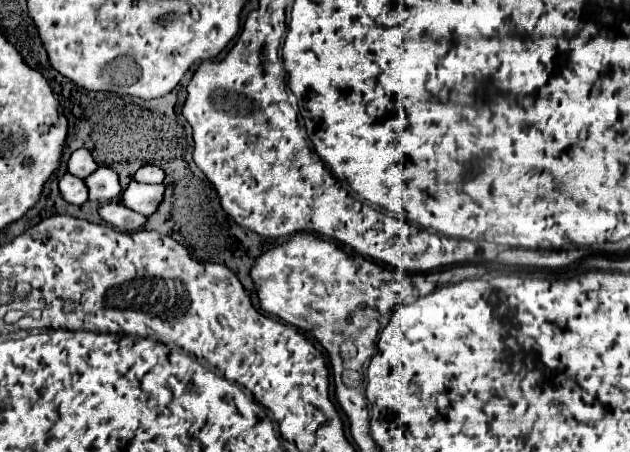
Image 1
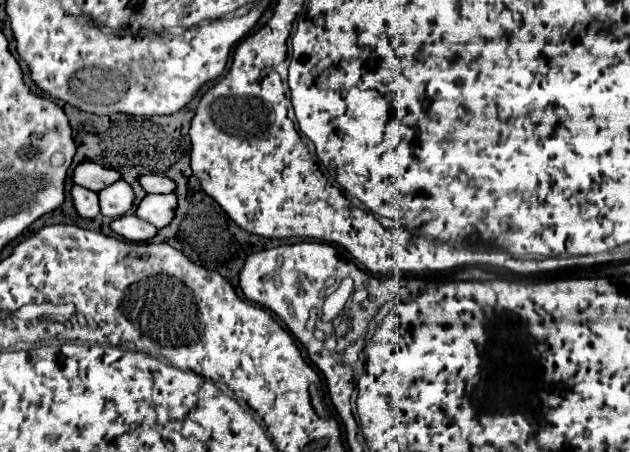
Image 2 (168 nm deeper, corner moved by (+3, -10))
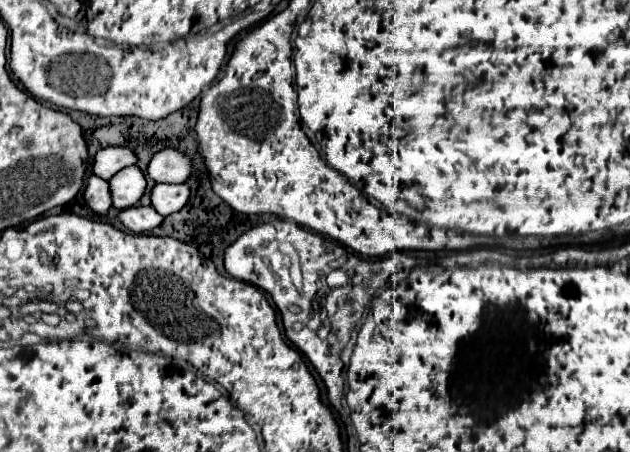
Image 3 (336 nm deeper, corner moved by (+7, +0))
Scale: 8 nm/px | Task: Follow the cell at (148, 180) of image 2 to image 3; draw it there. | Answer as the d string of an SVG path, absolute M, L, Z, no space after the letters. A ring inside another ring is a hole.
M163 148L151 158L147 174L155 182L183 184L193 174L193 160L177 148Z

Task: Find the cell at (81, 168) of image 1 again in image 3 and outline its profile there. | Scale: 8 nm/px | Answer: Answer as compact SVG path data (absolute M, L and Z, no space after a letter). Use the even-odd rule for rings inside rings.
M107 146L97 152L93 160L93 174L111 180L121 168L137 164L137 154L127 146Z

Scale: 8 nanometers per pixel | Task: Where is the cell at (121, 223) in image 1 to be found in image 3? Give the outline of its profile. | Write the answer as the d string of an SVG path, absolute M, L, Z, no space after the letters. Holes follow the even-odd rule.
M133 206L133 208L121 210L119 220L127 230L135 234L145 234L157 228L163 222L163 216L157 214L157 210L153 210L151 206Z

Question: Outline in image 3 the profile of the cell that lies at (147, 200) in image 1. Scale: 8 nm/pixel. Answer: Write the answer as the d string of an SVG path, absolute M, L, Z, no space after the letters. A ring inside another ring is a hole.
M157 184L151 190L151 206L161 214L169 216L173 212L179 212L191 196L191 190L187 184Z

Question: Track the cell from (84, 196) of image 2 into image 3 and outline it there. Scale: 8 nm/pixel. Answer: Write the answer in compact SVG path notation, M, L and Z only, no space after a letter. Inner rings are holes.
M91 176L85 188L85 202L87 206L97 212L97 214L105 214L111 208L111 190L109 190L109 182L97 176Z

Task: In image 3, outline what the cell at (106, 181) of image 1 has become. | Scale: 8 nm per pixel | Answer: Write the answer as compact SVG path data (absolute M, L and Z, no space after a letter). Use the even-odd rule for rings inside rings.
M127 166L121 172L117 172L111 180L111 194L113 194L113 206L117 210L125 210L135 206L147 188L145 174L139 170L139 166Z

